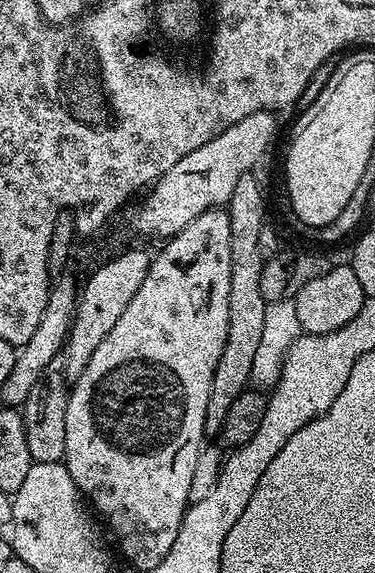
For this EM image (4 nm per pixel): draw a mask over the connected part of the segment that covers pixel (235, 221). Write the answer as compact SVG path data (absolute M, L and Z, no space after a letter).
M253 172L240 175L236 187L232 190L230 202L224 207L228 215L228 223L232 223L232 275L228 283L228 339L224 339L224 351L220 351L220 363L216 363L216 371L212 371L212 391L208 391L208 411L204 415L204 431L206 437L217 438L224 427L224 419L228 417L228 407L236 403L238 396L250 385L252 362L256 350L260 348L260 338L264 331L264 311L268 302L260 291L260 273L264 259L260 255L259 236L262 228L268 224L266 217L266 197L262 194L262 185L254 178Z

